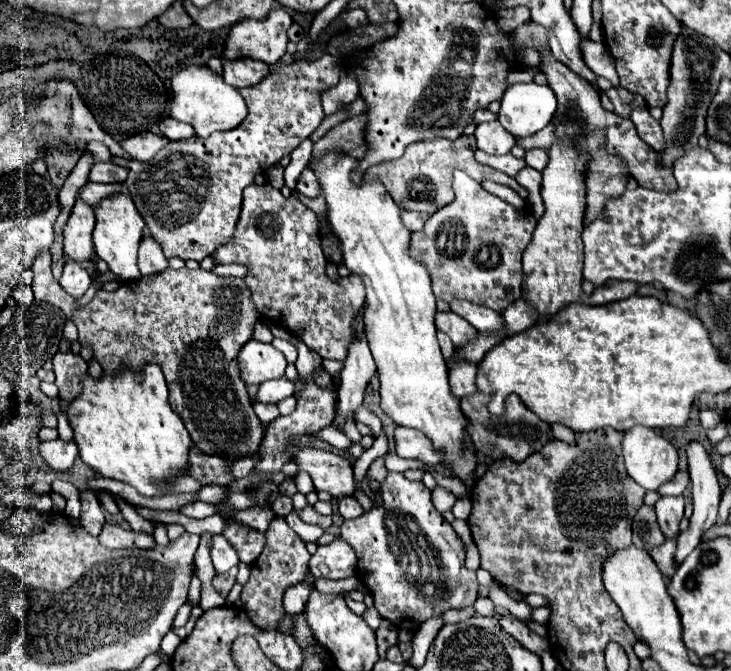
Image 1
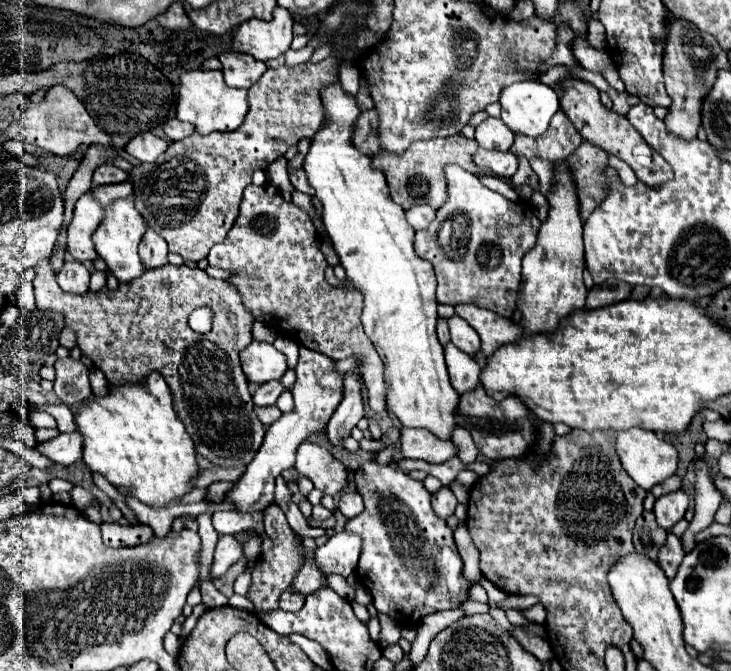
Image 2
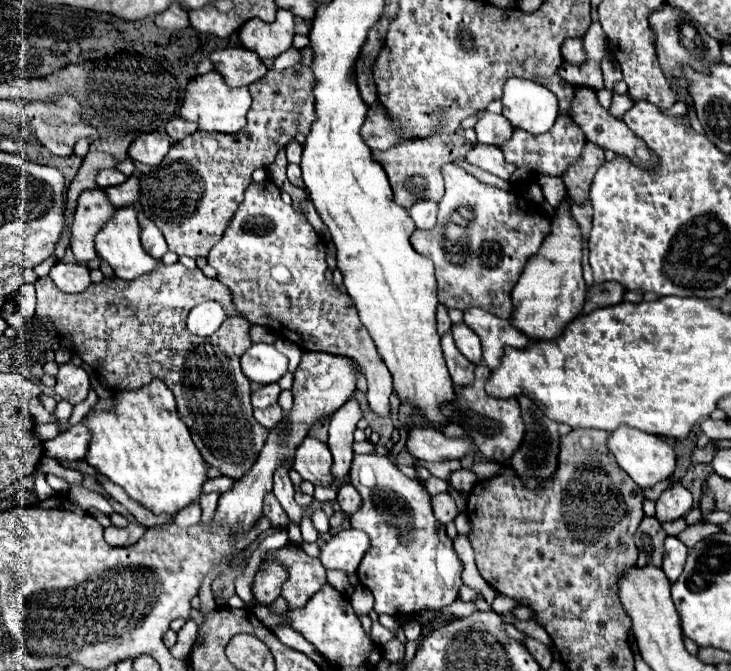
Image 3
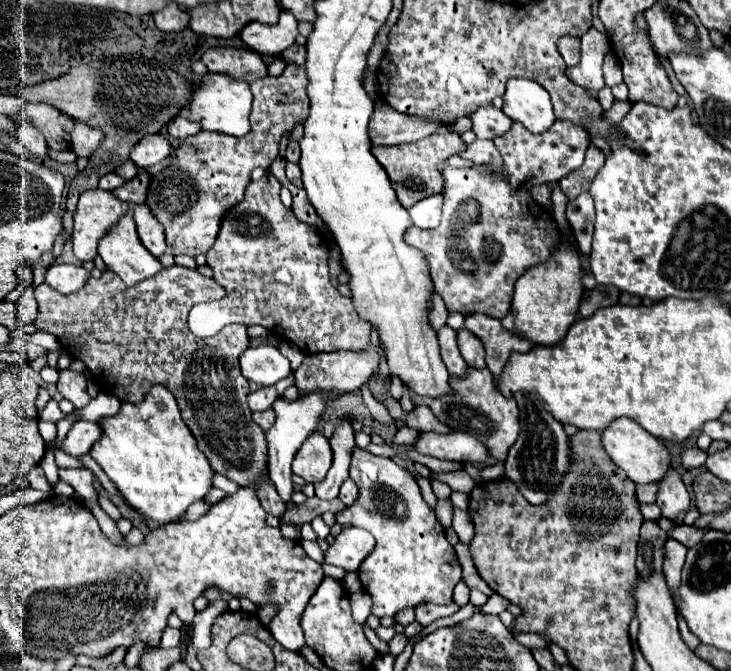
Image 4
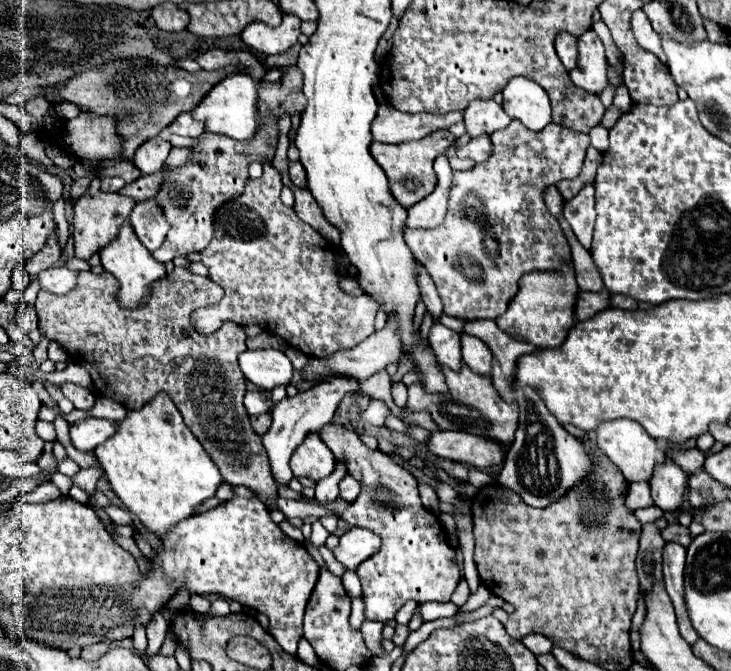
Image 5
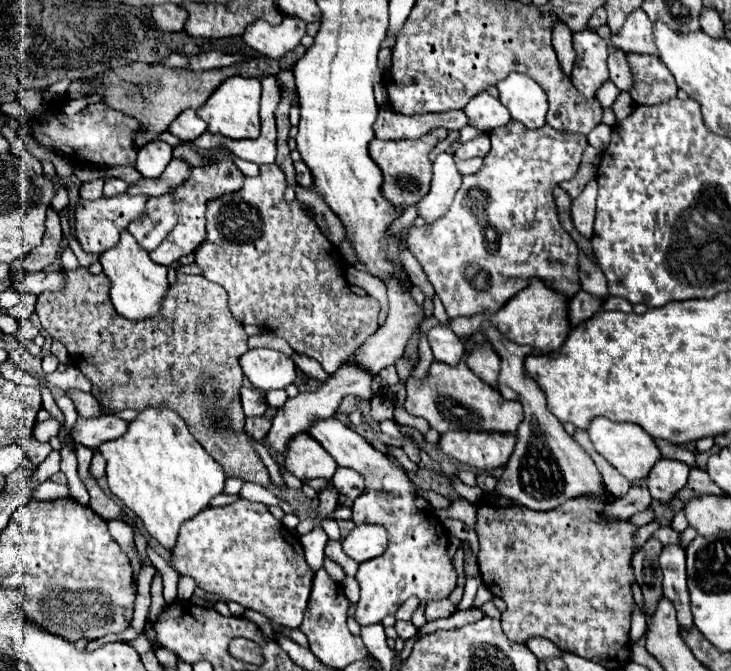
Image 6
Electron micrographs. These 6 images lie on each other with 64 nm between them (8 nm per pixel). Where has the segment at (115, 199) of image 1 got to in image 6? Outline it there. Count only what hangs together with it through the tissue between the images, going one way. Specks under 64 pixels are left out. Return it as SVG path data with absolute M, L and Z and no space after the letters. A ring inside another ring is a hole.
M128 230L122 232L120 242L116 246L100 254L100 264L104 268L104 274L112 282L110 298L120 316L128 320L146 320L148 316L156 314L156 310L160 308L160 300L164 298L164 292L168 290L166 266L152 262L148 252L136 244L134 236Z

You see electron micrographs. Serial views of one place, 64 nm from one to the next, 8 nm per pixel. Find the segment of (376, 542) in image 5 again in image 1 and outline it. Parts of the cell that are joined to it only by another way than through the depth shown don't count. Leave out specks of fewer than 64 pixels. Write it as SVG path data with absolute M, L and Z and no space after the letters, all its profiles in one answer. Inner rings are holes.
M338 538L332 544L318 546L316 554L310 558L310 574L314 578L340 580L356 574L356 552L354 548Z

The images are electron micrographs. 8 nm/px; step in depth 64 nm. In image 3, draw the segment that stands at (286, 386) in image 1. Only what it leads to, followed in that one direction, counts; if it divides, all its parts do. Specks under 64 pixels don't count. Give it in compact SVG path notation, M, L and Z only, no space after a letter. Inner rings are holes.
M278 384L260 386L256 392L252 392L252 406L254 408L268 408L268 406L276 404L278 394L280 394L280 386Z

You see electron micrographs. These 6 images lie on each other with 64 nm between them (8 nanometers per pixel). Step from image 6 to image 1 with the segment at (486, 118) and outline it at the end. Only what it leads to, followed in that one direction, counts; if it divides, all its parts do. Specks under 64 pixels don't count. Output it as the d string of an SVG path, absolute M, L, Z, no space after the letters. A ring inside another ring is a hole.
M498 120L478 124L474 134L478 140L478 148L488 154L508 154L516 144L516 138L506 132Z

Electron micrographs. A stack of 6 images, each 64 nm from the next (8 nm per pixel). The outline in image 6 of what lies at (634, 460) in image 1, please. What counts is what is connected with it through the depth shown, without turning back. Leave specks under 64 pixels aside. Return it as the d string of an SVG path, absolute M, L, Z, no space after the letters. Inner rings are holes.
M596 418L592 420L590 428L588 428L590 440L594 444L594 448L630 482L646 478L648 472L652 470L652 466L662 458L656 442L636 424L632 422L624 422L624 424L614 424L608 418Z

